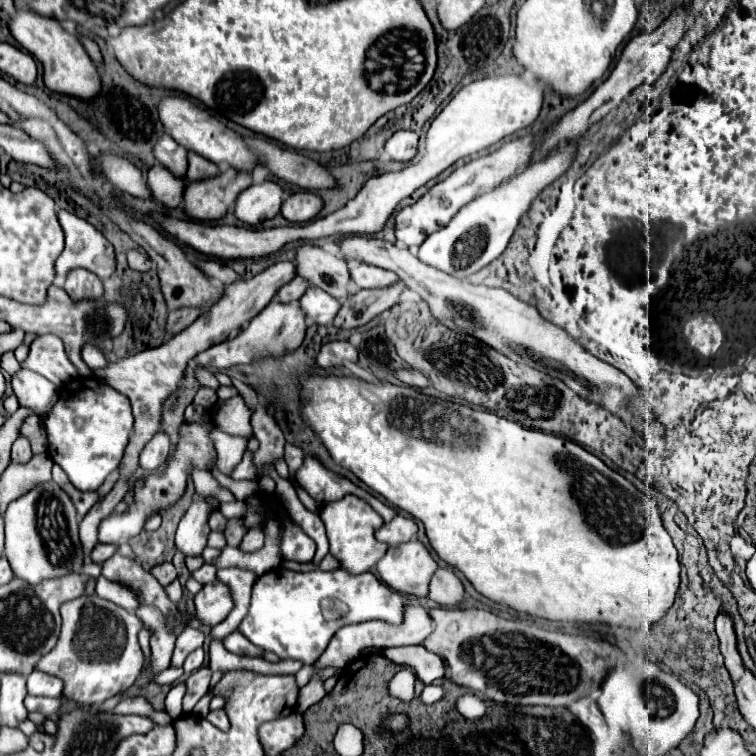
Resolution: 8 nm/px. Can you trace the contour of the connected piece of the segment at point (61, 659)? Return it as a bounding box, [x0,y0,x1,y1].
[36,594,144,704]

